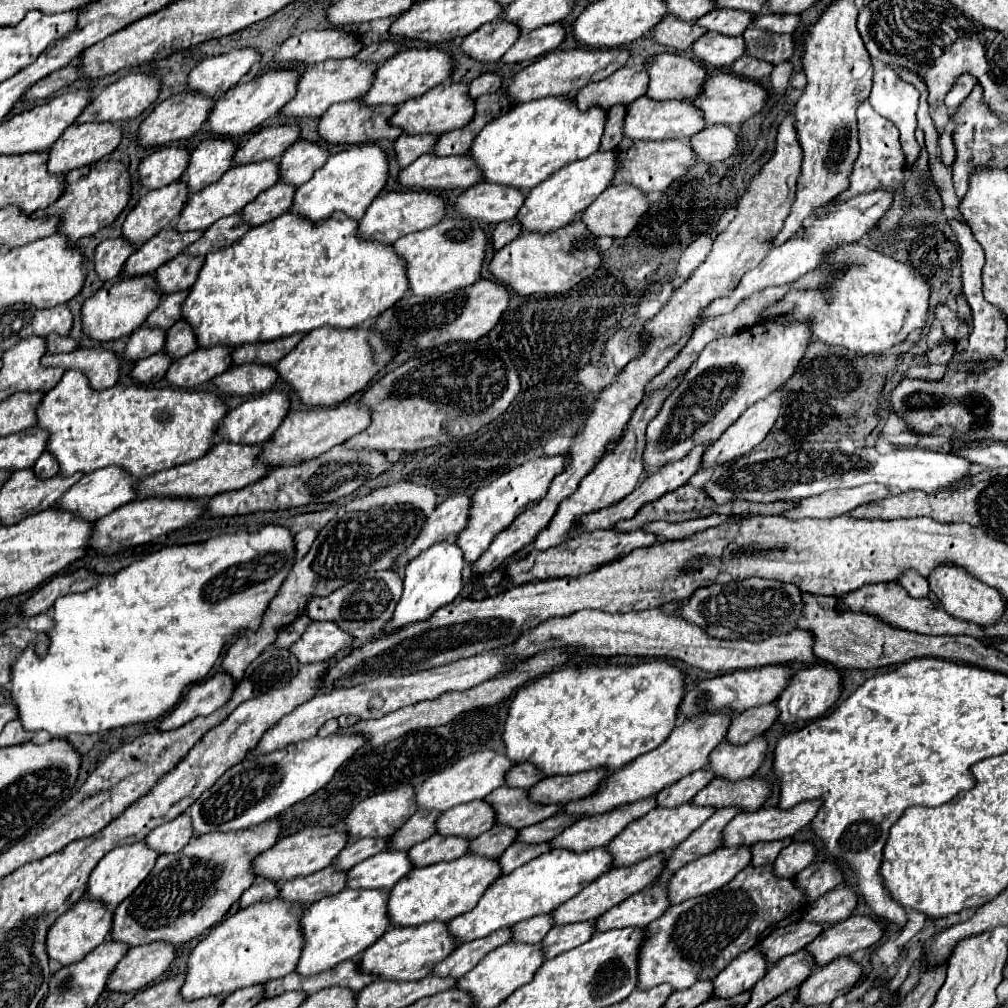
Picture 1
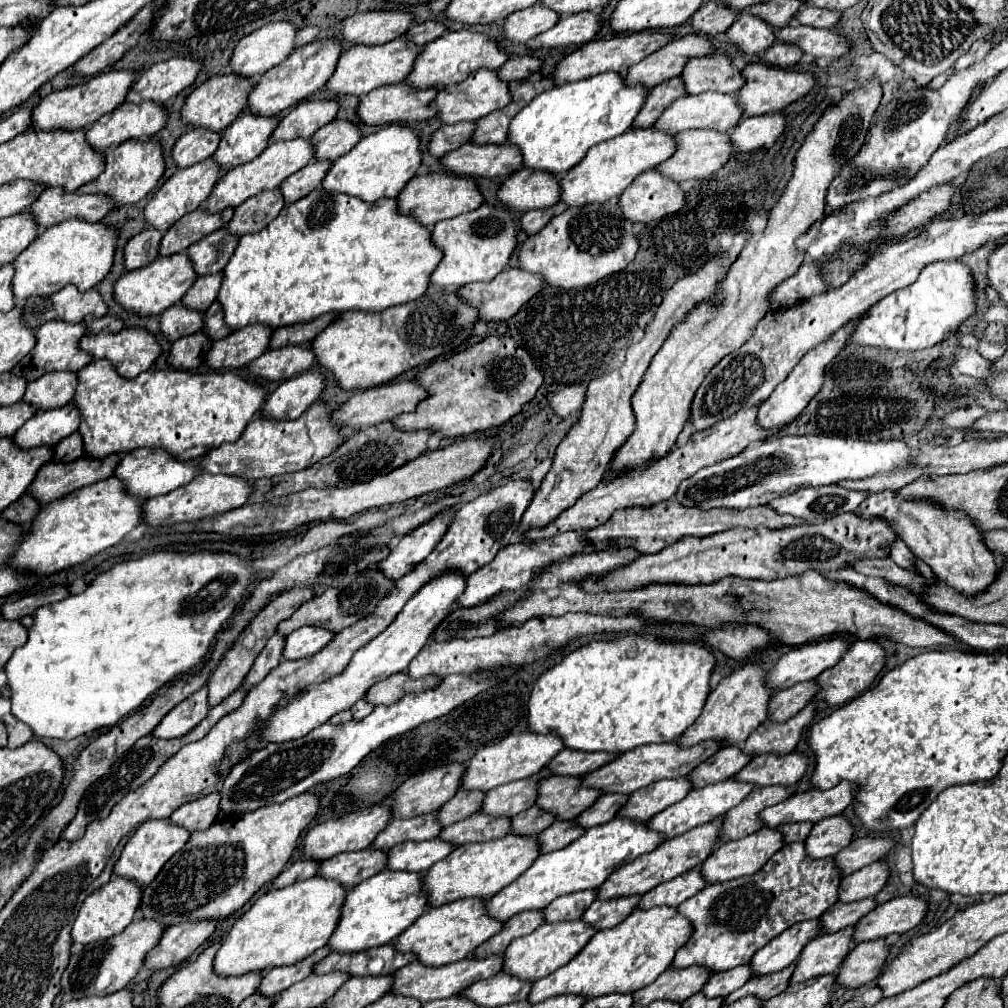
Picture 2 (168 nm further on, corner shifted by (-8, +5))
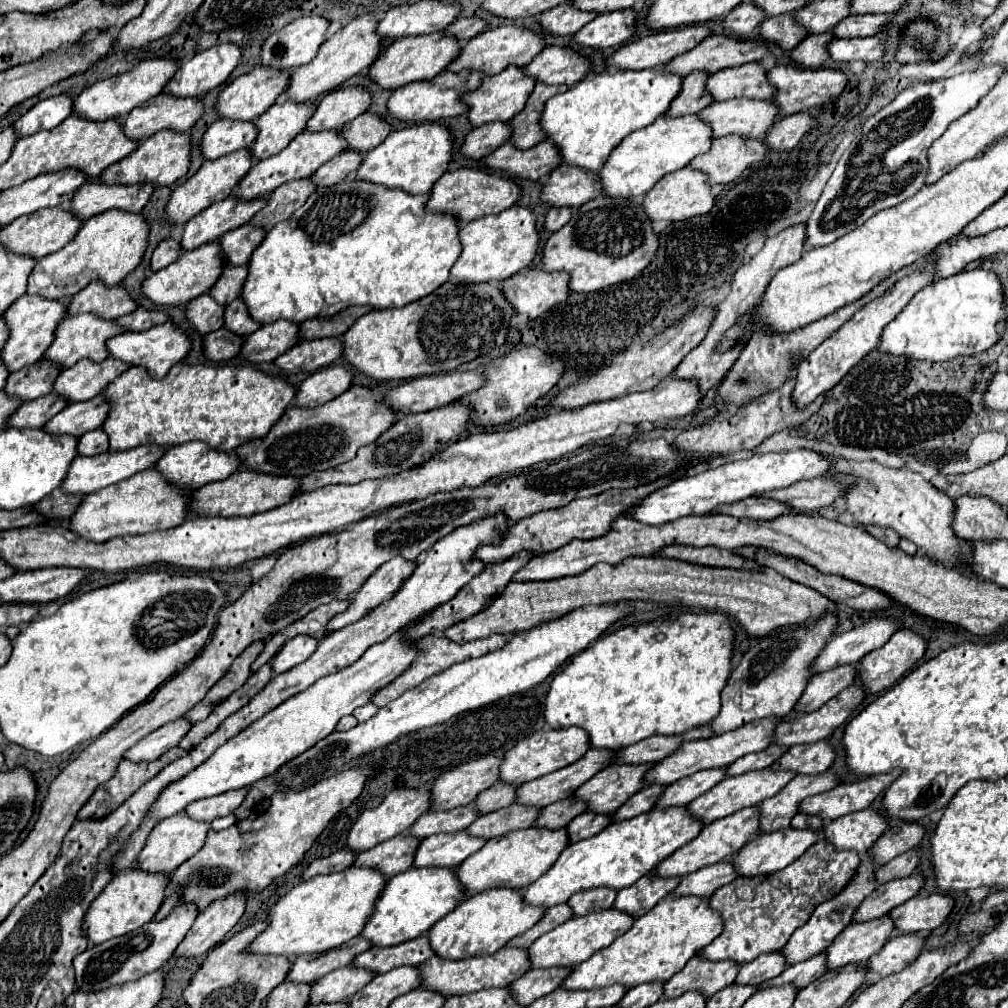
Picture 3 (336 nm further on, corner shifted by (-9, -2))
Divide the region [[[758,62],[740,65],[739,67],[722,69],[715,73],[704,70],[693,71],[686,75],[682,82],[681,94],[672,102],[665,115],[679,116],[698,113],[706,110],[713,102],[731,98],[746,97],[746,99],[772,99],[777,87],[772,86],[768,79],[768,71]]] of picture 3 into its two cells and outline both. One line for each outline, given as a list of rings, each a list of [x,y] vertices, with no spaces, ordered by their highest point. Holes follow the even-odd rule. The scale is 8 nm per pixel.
[[[758,62],[722,69],[709,75],[707,92],[717,101],[731,98],[772,99],[777,87],[768,79],[768,71]]]
[[[704,70],[693,71],[686,75],[682,82],[681,94],[672,102],[665,115],[699,114],[710,107],[716,99],[707,92],[709,75],[710,73]]]

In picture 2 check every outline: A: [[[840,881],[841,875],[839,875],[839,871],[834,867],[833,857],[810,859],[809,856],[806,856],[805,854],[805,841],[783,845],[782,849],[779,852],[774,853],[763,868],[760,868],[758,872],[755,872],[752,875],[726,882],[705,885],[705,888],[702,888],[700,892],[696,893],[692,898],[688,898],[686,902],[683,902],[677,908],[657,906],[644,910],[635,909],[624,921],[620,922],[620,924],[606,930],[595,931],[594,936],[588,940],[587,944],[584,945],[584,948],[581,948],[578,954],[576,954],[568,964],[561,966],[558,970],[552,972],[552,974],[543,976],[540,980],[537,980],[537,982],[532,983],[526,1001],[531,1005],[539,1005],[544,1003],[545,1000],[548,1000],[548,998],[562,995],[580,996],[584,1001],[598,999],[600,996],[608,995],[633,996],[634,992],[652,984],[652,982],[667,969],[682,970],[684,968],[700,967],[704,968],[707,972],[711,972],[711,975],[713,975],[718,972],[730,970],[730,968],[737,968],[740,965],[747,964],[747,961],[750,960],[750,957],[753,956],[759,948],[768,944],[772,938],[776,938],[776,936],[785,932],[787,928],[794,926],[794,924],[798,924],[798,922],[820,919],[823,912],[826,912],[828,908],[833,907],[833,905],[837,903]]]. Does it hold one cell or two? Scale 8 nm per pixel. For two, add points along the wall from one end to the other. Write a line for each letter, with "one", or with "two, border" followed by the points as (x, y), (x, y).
A: two, border (677, 908), (689, 921), (691, 931), (688, 939), (674, 953), (670, 960), (669, 968)

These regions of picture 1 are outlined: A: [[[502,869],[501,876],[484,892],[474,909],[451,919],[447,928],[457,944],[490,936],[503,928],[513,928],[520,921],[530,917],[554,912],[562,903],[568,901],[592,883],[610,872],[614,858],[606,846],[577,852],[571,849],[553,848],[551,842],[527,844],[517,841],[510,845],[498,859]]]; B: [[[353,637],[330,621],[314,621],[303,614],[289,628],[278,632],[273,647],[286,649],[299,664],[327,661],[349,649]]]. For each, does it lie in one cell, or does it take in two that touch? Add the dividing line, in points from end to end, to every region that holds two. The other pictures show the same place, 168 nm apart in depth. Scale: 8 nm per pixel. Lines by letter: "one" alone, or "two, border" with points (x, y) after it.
A: two, border (553, 849), (536, 856), (527, 863), (501, 876)
B: two, border (311, 622), (299, 636), (287, 650)

